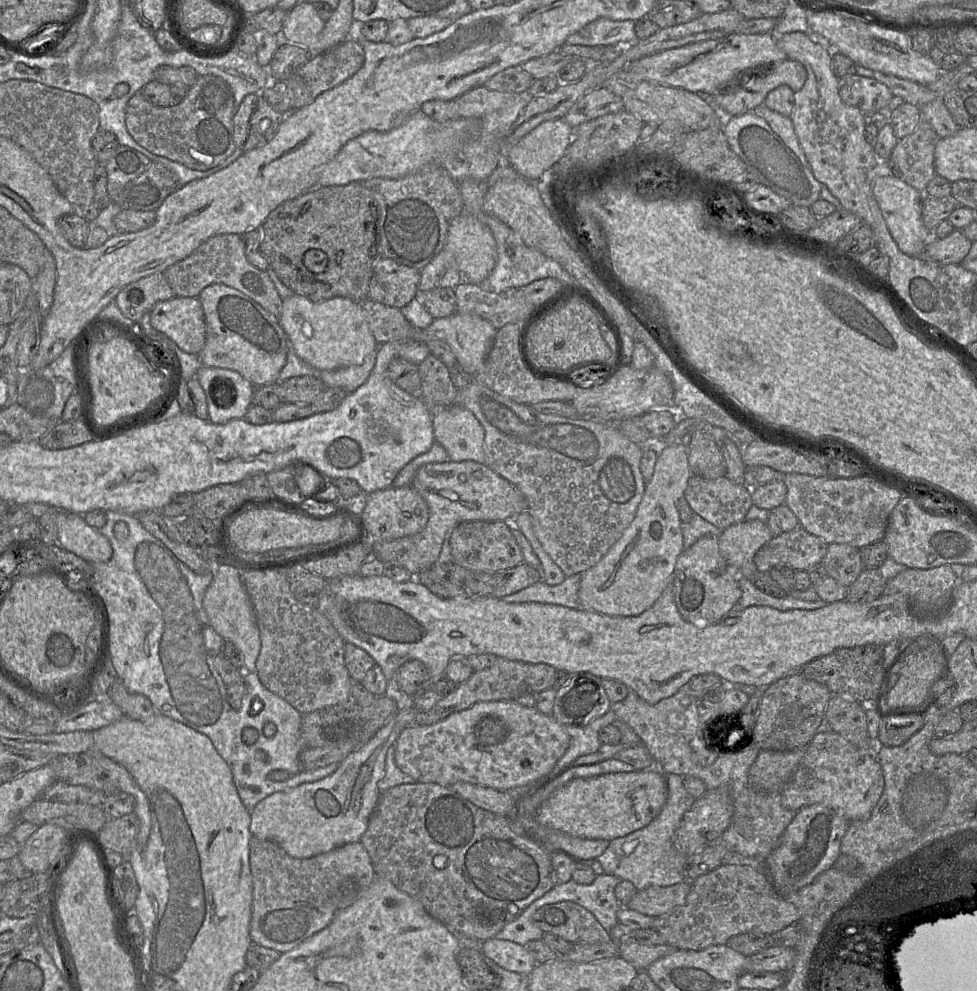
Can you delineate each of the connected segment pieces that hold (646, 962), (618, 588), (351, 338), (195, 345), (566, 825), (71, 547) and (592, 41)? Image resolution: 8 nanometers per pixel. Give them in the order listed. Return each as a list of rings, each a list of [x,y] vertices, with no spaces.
[[[630,936],[619,941],[619,956],[634,966],[638,971],[645,971],[654,961],[677,951],[674,946],[646,945]]]
[[[683,444],[669,445],[660,450],[652,479],[646,483],[646,489],[634,520],[600,561],[581,574],[578,590],[580,609],[609,616],[627,617],[638,616],[654,605],[673,578],[677,559],[684,551],[677,504],[684,497],[691,476],[687,446]]]
[[[294,293],[282,301],[279,324],[286,333],[290,348],[304,362],[317,369],[333,370],[359,365],[366,356],[378,350],[361,301],[333,297],[322,302],[312,302]]]
[[[175,296],[169,300],[157,302],[150,311],[150,323],[155,330],[166,335],[186,353],[198,355],[205,345],[204,313],[197,297]]]
[[[658,768],[576,778],[541,804],[537,820],[572,836],[610,841],[648,825],[659,814],[666,798],[665,773]]]
[[[72,512],[59,515],[57,543],[88,563],[107,562],[113,553],[109,540]]]
[[[598,18],[569,35],[566,43],[584,46],[613,46],[616,43],[636,43],[640,39],[635,33],[635,22],[635,20]]]

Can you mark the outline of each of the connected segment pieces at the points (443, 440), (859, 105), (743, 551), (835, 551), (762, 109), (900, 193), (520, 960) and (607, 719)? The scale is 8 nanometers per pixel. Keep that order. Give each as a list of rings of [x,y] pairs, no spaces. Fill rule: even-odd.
[[[453,404],[432,414],[435,442],[445,448],[451,461],[486,463],[485,430],[470,410]]]
[[[849,74],[838,78],[838,92],[846,104],[865,115],[887,111],[893,94],[887,86],[874,78]]]
[[[744,520],[724,529],[718,537],[721,555],[736,569],[753,561],[757,551],[773,538],[767,523]]]
[[[841,543],[828,544],[822,565],[828,576],[846,587],[854,583],[864,569],[860,548]]]
[[[764,103],[758,105],[753,112],[766,120],[771,129],[783,140],[804,166],[809,166],[790,117],[769,109]]]
[[[891,174],[873,178],[871,187],[890,235],[900,251],[908,256],[924,257],[924,248],[928,245],[932,235],[925,227],[921,214],[924,193]],[[919,254],[920,256],[918,256]]]
[[[492,938],[481,942],[480,950],[503,969],[519,974],[530,975],[537,965],[525,947],[513,941]]]
[[[609,710],[606,714],[588,724],[564,725],[566,732],[570,736],[569,746],[550,772],[548,779],[556,777],[563,770],[572,766],[576,758],[597,751],[602,745],[599,739],[599,732],[605,726],[613,724],[616,719],[616,714]]]

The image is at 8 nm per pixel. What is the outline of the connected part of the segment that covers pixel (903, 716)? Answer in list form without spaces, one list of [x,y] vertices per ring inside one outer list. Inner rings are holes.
[[[914,712],[884,713],[876,740],[878,746],[894,747],[906,742],[924,725],[924,716]]]

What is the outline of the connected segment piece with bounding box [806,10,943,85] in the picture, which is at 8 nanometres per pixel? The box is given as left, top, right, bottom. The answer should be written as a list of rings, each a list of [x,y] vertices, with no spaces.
[[[806,10],[809,30],[824,36],[835,51],[849,57],[854,63],[873,71],[880,71],[921,85],[936,81],[942,74],[940,64],[929,55],[912,49],[907,31],[870,23],[846,13],[812,12]]]

